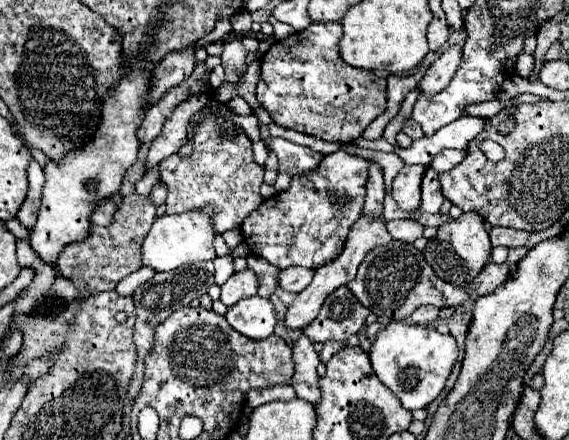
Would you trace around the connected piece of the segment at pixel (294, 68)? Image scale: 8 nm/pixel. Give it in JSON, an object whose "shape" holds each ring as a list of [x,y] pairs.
{"shape":[[[312,23],[308,29],[294,33],[270,47],[270,51],[262,57],[262,73],[256,89],[256,97],[260,105],[272,115],[272,119],[300,133],[308,133],[320,137],[324,141],[350,143],[362,137],[364,129],[384,113],[386,109],[386,87],[384,79],[378,79],[372,71],[358,71],[346,63],[338,55],[338,39],[342,37],[340,23]]]}

